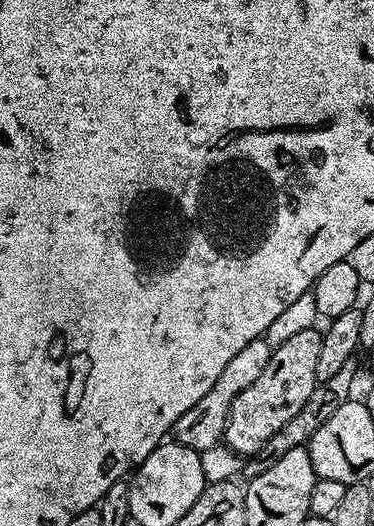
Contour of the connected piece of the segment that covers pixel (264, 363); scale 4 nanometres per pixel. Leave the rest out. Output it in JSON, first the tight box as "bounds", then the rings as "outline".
{"bounds":[172,339,271,454],"outline":[[[264,339],[250,341],[248,347],[242,348],[228,362],[228,367],[224,367],[224,371],[216,378],[216,383],[212,383],[211,389],[202,396],[200,403],[188,407],[188,411],[184,411],[184,415],[180,415],[180,419],[176,419],[172,430],[173,440],[200,454],[206,449],[223,444],[226,436],[226,424],[230,418],[232,403],[236,403],[236,395],[240,395],[240,391],[244,391],[244,387],[249,387],[264,372],[264,367],[268,367],[271,352],[271,345]]]}

